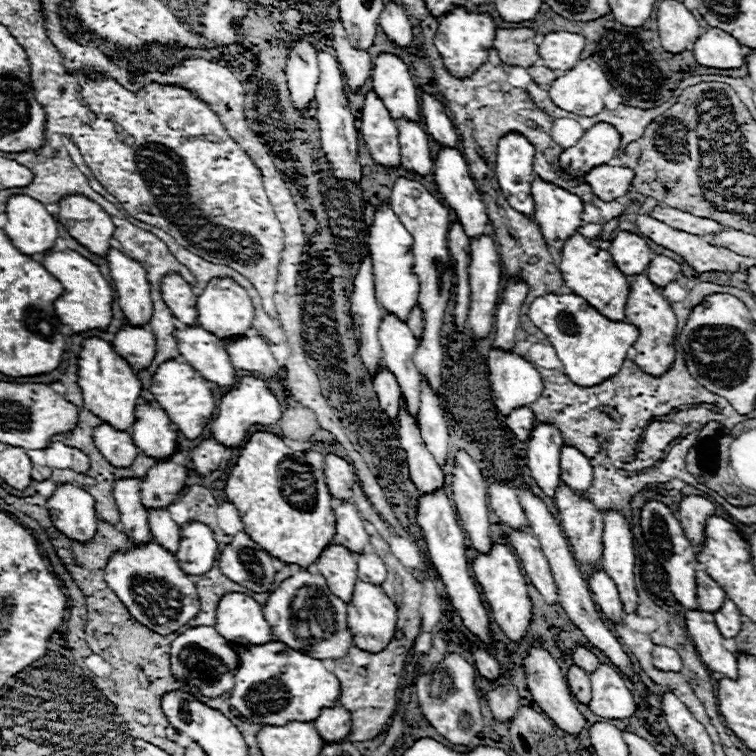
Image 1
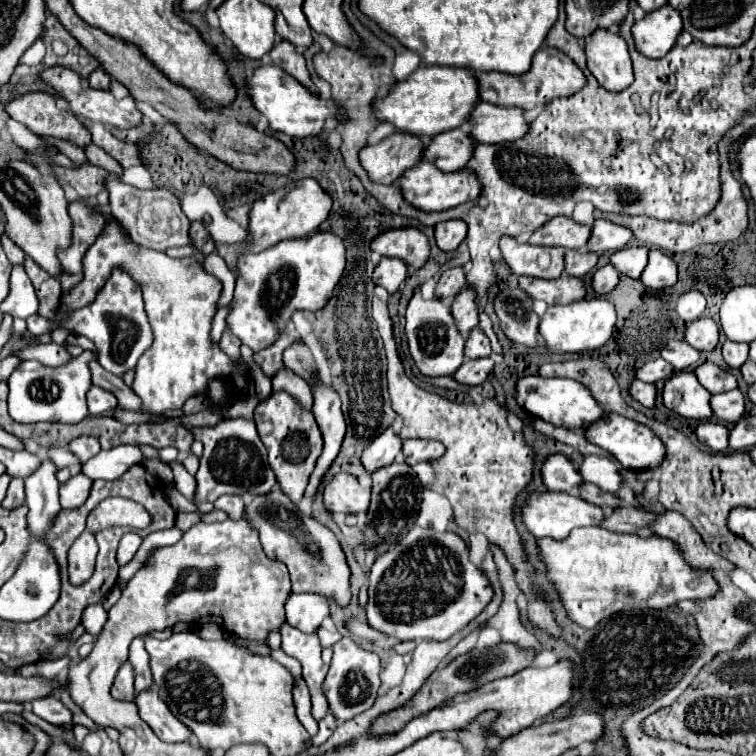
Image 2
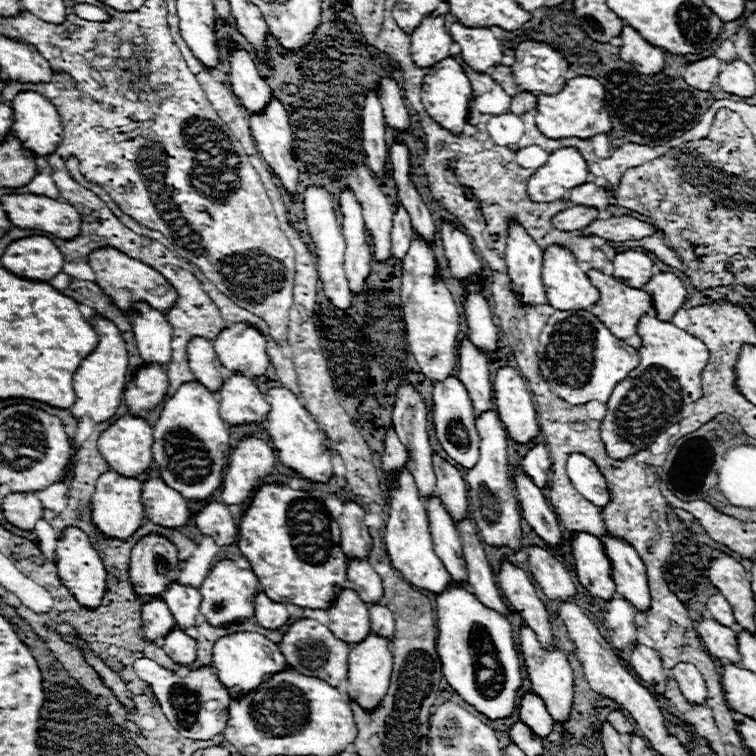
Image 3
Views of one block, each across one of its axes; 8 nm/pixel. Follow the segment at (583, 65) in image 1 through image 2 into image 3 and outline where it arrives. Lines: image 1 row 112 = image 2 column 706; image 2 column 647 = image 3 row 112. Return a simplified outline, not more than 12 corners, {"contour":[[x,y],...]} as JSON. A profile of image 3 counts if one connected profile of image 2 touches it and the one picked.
{"contour":[[576,76],[536,98],[546,138],[610,134],[604,86]]}

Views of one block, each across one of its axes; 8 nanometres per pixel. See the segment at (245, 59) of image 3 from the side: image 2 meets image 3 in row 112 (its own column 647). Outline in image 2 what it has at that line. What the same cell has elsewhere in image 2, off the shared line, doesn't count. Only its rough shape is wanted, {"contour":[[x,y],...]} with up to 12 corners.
{"contour":[[622,248],[610,264],[624,276],[640,278],[646,248]]}

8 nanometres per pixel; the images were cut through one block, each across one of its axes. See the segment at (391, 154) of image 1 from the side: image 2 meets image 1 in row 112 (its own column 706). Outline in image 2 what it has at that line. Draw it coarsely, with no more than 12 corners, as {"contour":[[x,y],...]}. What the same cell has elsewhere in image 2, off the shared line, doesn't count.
{"contour":[[712,362],[696,366],[698,382],[710,394],[736,388],[736,378]]}

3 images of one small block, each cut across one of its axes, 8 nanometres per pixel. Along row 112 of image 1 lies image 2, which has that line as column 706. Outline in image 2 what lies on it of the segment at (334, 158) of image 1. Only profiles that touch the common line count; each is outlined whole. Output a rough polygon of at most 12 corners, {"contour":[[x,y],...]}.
{"contour":[[702,316],[688,324],[684,340],[700,352],[714,350],[718,326]]}

